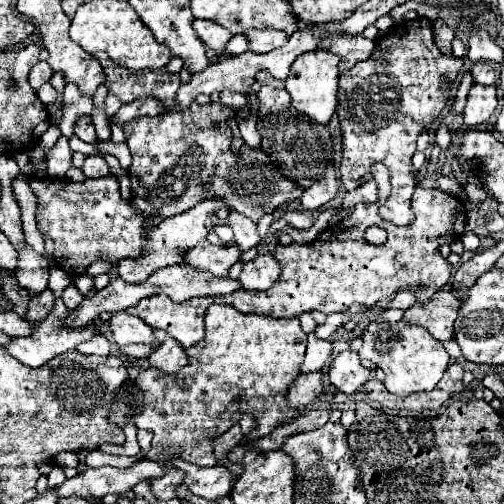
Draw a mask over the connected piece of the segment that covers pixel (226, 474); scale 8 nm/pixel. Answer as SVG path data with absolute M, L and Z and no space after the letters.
M174 459L170 463L186 473L184 485L194 495L210 499L210 501L218 501L220 497L228 497L234 483L236 483L236 475L230 473L230 469L226 469L224 465L216 465L212 469L200 469L198 465L186 463L182 459Z

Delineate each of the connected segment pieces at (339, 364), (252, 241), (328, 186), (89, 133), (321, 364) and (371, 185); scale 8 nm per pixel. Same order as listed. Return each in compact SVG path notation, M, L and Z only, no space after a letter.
M342 351L330 367L330 383L342 393L358 393L358 389L370 381L374 373L360 365L356 351Z
M232 211L230 217L228 217L224 223L234 229L236 243L240 245L242 251L252 249L252 247L256 247L256 245L260 243L260 235L258 235L258 231L256 231L256 223L252 223L248 217Z
M328 169L324 179L320 179L318 183L314 183L310 189L304 191L304 197L300 203L304 209L314 211L314 209L324 207L328 201L332 201L336 193L338 193L338 179L334 175L334 169Z
M90 115L78 117L78 121L74 125L74 133L86 143L94 143L96 141L96 131L94 131L94 123L92 123Z
M316 335L308 337L308 349L306 349L306 359L302 365L302 373L312 371L312 369L324 369L326 363L330 361L330 355L334 351L332 341L324 341Z
M364 181L358 189L354 191L348 191L344 195L344 209L350 209L358 203L374 203L378 199L378 185L376 181Z

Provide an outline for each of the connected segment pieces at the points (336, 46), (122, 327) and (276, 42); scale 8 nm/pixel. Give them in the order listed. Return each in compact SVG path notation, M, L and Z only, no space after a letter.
M338 35L332 39L330 43L332 53L340 55L340 73L352 69L358 61L366 61L374 49L376 49L376 41L366 39L364 35Z
M126 311L124 313L112 313L110 329L114 333L116 343L122 345L122 347L132 345L132 343L144 343L152 351L156 351L162 345L162 343L156 341L152 329L144 321L140 321L140 317L128 315Z
M246 29L246 31L242 31L242 35L246 35L248 51L252 51L252 53L270 53L288 41L288 37L284 37L284 33L276 33L272 29L264 29L264 31Z

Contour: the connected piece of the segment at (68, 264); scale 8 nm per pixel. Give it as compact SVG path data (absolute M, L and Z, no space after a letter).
M106 175L74 183L52 177L26 177L36 199L36 221L42 235L54 241L54 263L70 275L84 275L84 269L98 259L116 265L120 259L140 257L148 241L148 223L132 203L120 195L118 179Z

